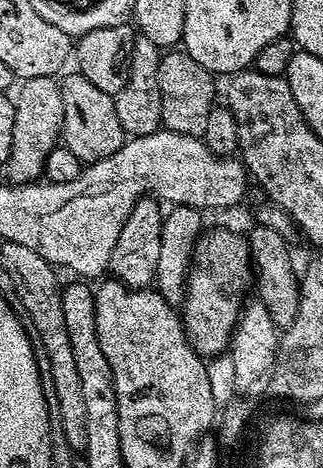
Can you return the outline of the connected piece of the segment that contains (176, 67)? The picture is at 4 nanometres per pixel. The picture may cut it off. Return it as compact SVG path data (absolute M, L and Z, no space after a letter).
M172 48L161 53L158 64L158 92L162 92L162 126L195 138L203 135L206 120L209 119L213 106L217 105L217 79L194 56L190 56L183 48Z

